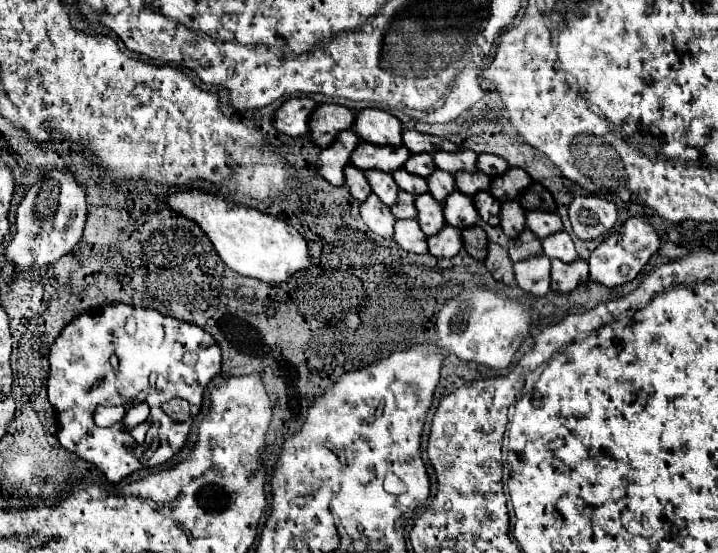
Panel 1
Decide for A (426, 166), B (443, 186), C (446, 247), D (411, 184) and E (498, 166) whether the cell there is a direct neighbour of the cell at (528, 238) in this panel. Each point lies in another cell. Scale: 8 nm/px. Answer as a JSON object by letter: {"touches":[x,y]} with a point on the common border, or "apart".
{"A":"apart","B":"apart","C":"apart","D":"apart","E":"apart"}

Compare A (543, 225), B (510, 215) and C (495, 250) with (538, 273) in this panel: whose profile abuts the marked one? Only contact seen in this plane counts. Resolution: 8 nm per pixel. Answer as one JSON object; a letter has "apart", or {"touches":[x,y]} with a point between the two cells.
{"A":"apart","B":"apart","C":{"touches":[513,274]}}

